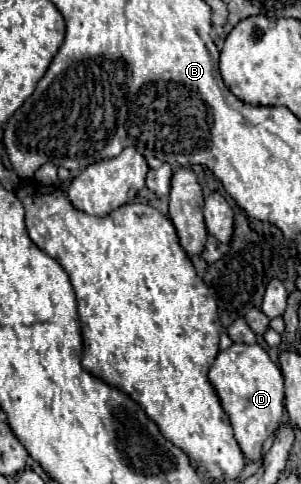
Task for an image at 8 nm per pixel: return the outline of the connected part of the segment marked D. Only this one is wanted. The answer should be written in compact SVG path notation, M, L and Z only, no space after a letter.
M234 343L226 351L218 353L216 361L210 367L208 379L210 379L212 387L216 389L216 395L220 399L224 413L230 417L234 437L236 437L246 461L248 463L262 463L262 443L266 441L266 437L274 429L278 429L278 425L282 423L282 415L284 415L284 377L282 377L278 365L274 365L270 361L268 353L260 345L244 345L244 343L238 345L238 343Z

